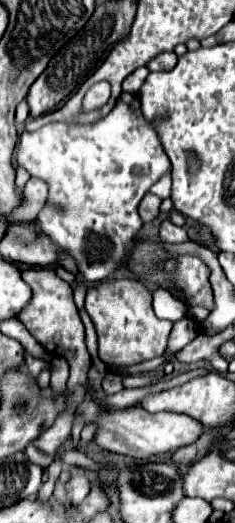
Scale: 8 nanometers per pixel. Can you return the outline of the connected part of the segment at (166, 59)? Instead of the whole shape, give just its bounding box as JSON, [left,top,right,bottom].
[147,52,178,72]

